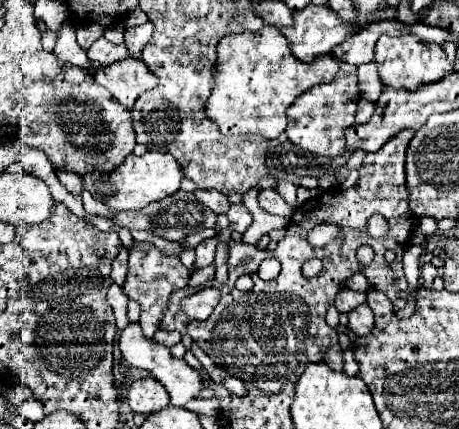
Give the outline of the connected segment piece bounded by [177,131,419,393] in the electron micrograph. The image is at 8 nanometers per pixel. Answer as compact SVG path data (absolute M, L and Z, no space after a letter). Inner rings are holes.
M401 131L391 137L391 141L383 145L383 149L367 153L361 165L359 179L353 187L337 191L327 189L319 197L295 209L291 223L287 225L287 235L279 241L275 251L257 249L243 241L229 241L229 281L221 285L221 301L211 317L205 321L181 323L179 319L177 323L185 331L183 335L189 335L191 341L197 343L215 361L215 365L221 365L227 373L239 377L245 385L253 385L273 393L279 393L279 389L283 389L283 385L287 383L297 383L297 379L291 377L291 371L299 373L299 369L303 369L305 363L311 359L323 361L327 349L337 343L337 331L325 323L325 313L335 303L335 297L345 287L347 279L355 273L363 273L375 289L387 291L391 287L389 275L403 273L403 255L397 255L393 263L387 263L381 251L373 257L373 263L369 267L359 267L355 253L361 245L369 243L367 219L373 213L385 215L391 231L403 231L403 239L395 243L405 243L405 249L409 245L409 239L419 221L415 219L415 213L411 213L409 189L405 185L405 151L413 135L415 131ZM321 221L341 225L341 237L349 237L349 251L343 249L343 241L333 241L323 249L311 247L307 243L307 231L311 231ZM267 257L277 257L281 261L281 273L275 279L275 285L263 285L263 281L257 277L259 263ZM311 257L319 257L325 265L317 277L307 279L301 273L301 265ZM241 275L249 275L253 279L253 289L259 289L259 285L263 285L263 293L237 291L235 279Z

